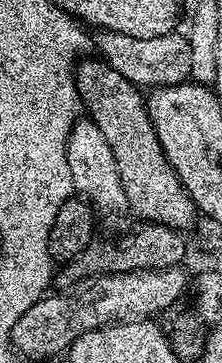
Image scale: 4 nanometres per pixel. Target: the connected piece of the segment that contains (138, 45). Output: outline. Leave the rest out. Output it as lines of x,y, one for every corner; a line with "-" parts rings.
102,31
99,39
96,39
96,47
102,50
99,51
101,58
105,59
108,66
116,69
116,73
124,73
124,77
139,88
167,87
187,82
192,73
190,40
185,34
178,34
171,33
160,37
137,39
128,37
124,33

